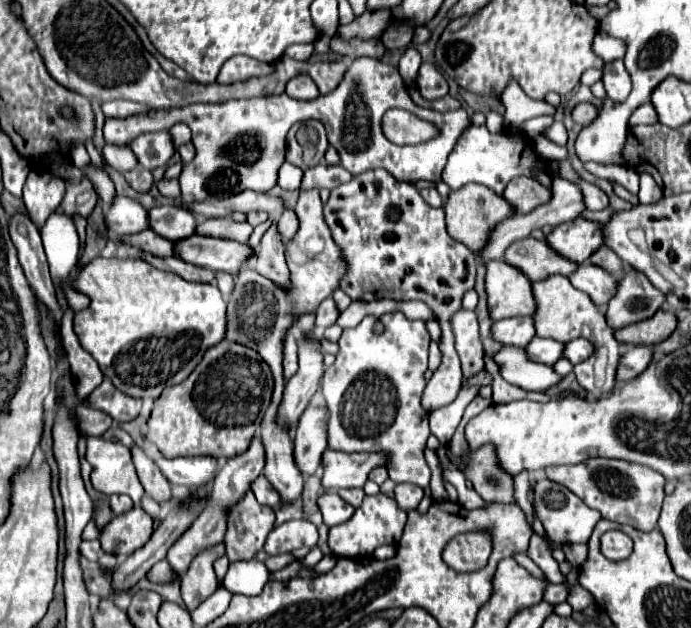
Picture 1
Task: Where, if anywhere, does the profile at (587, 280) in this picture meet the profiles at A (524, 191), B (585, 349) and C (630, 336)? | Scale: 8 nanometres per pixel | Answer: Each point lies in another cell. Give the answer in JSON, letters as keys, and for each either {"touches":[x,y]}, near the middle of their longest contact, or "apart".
{"A":"apart","B":"apart","C":"apart"}

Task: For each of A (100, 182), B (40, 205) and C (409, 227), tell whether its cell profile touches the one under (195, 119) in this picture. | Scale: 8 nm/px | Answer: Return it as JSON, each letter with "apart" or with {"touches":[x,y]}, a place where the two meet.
{"A":"apart","B":"apart","C":{"touches":[387,171]}}

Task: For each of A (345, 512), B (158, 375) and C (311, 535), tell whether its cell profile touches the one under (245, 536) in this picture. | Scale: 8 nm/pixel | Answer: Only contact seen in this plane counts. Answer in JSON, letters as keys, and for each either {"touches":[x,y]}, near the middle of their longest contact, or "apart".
{"A":"apart","B":"apart","C":{"touches":[266,536]}}

